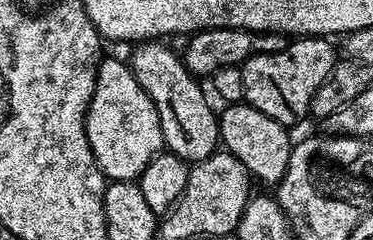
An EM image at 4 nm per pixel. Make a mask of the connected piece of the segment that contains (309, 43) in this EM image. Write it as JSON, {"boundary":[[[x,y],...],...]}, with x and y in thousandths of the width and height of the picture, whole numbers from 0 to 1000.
{"boundary":[[[802,154],[772,175],[769,196],[743,221],[700,221],[678,233],[676,246],[660,246],[646,271],[657,338],[651,404],[660,429],[678,454],[700,454],[710,488],[732,488],[732,504],[743,504],[753,525],[772,538],[788,533],[788,513],[802,513],[812,492],[834,479],[839,388],[861,371],[861,338],[871,338],[871,321],[882,321],[882,304],[898,283],[903,196],[901,183],[895,196],[887,179],[895,175],[877,154]]]}

